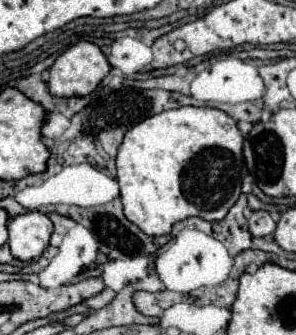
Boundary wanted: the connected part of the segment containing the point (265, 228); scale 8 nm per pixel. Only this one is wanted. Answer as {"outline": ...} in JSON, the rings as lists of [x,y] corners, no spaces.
{"outline":[[[253,211],[249,219],[249,231],[255,237],[267,237],[275,231],[275,221],[267,211]]]}

